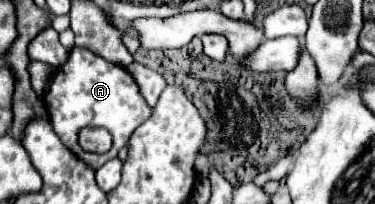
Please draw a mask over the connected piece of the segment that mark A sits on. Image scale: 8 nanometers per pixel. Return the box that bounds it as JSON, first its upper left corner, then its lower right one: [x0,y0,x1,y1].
[43,46,153,170]

